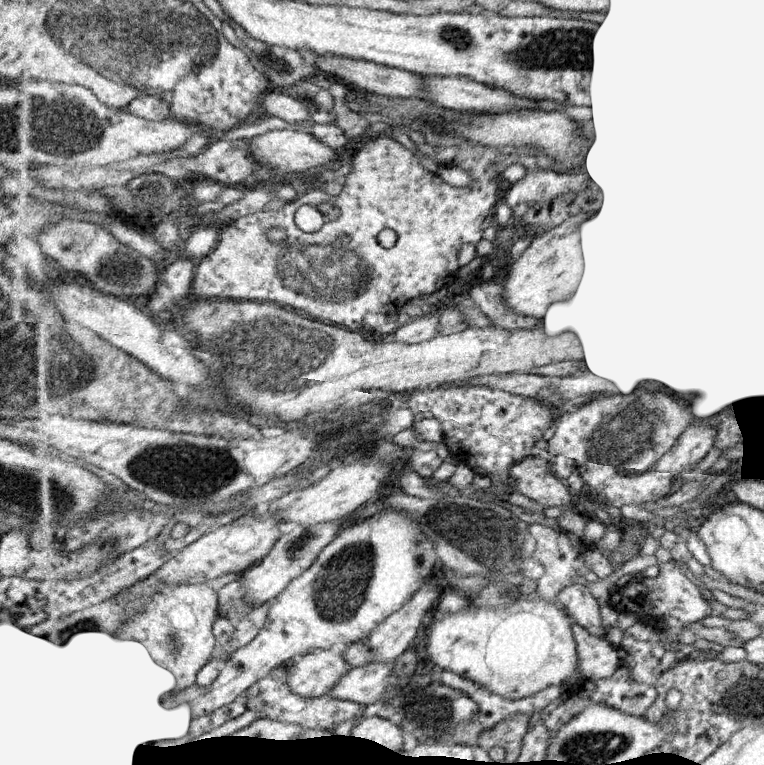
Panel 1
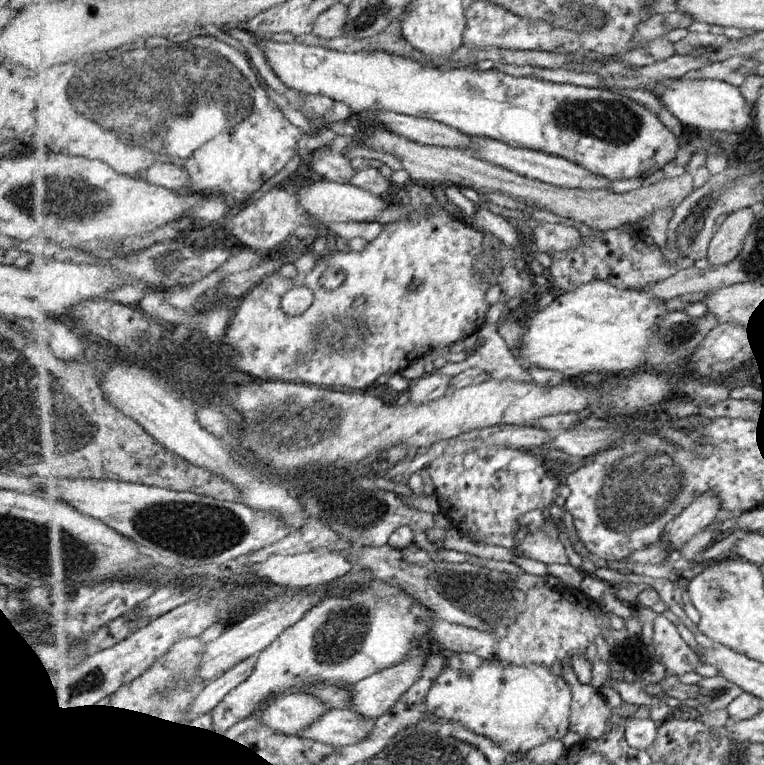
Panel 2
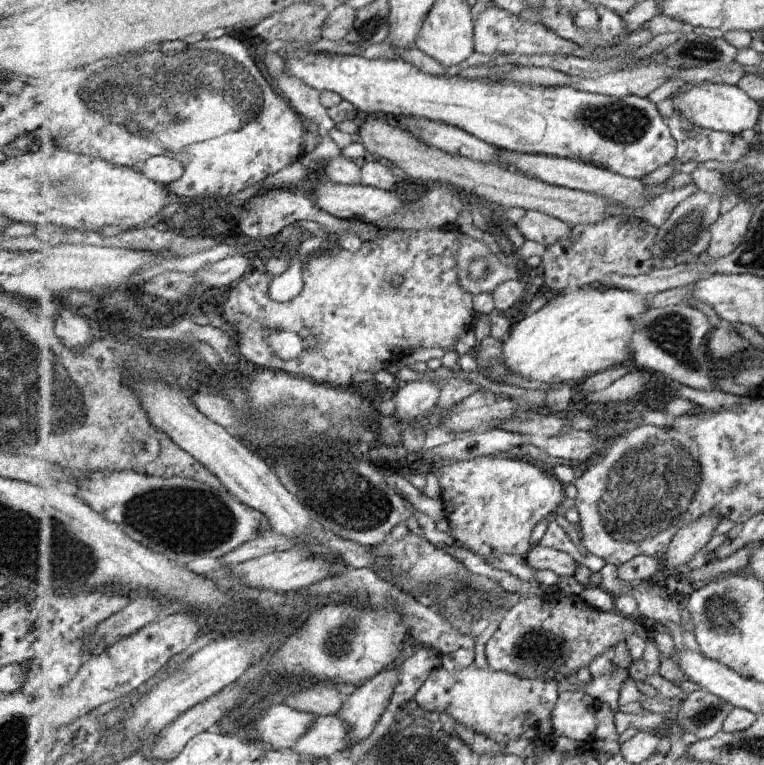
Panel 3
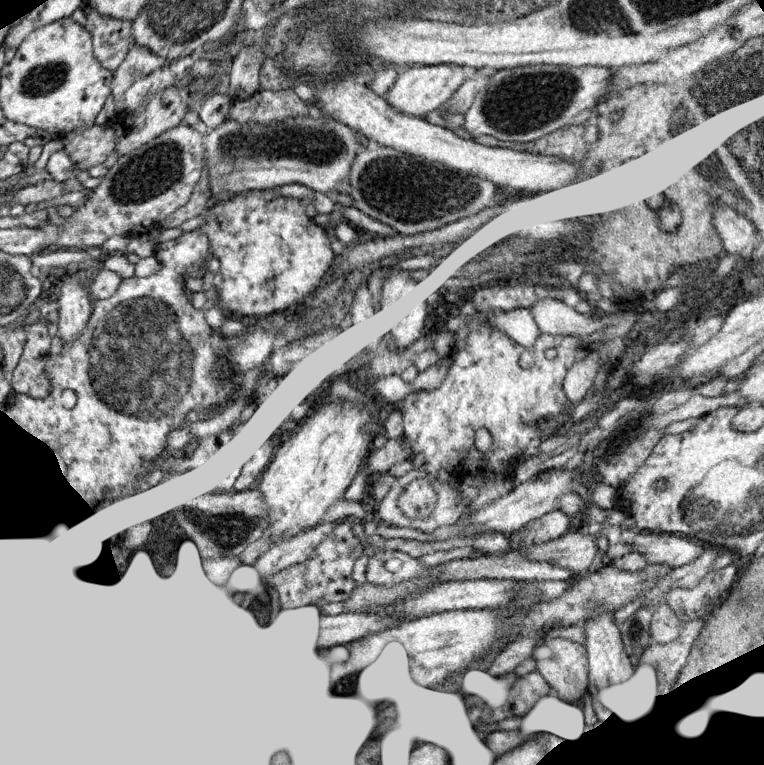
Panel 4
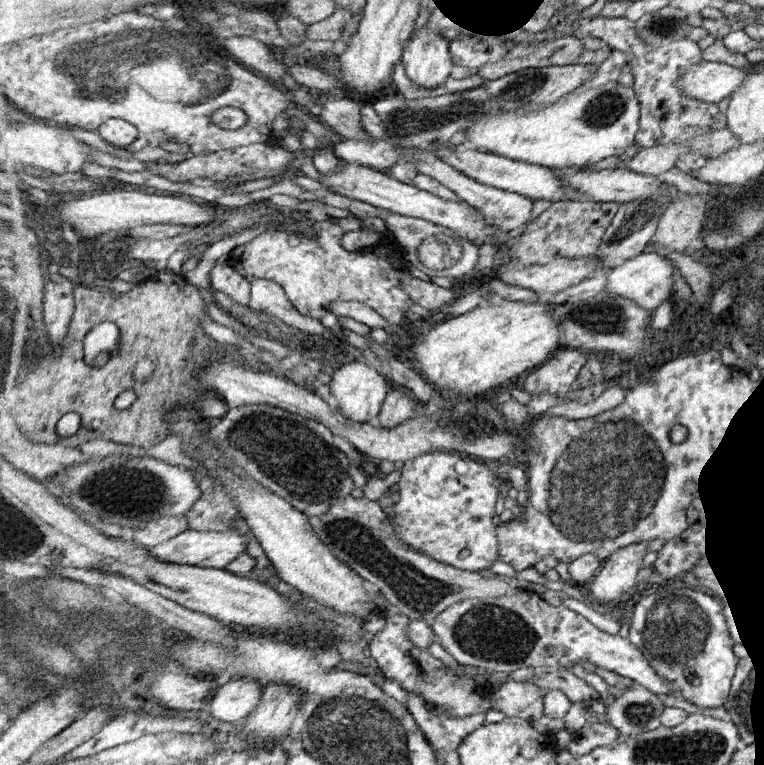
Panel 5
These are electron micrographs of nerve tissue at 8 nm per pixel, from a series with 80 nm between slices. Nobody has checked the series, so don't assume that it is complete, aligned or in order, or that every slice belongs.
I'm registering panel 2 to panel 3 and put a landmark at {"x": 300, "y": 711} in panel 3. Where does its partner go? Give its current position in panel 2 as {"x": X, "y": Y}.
{"x": 293, "y": 699}

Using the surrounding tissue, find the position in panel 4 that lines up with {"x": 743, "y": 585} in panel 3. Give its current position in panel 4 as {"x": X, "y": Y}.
{"x": 3, "y": 323}

